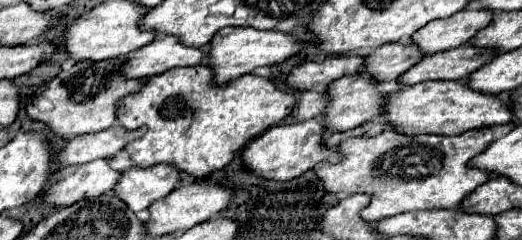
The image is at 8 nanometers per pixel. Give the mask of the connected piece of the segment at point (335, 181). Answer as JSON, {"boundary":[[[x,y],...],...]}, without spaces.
{"boundary":[[[387,129],[367,139],[347,139],[337,149],[345,155],[339,163],[325,161],[317,175],[323,187],[331,193],[371,193],[371,203],[361,211],[361,217],[375,223],[407,211],[459,207],[461,201],[483,185],[491,175],[483,169],[471,167],[471,159],[477,157],[487,145],[493,143],[491,129],[473,129],[459,137],[441,135],[405,135],[395,129]]]}

